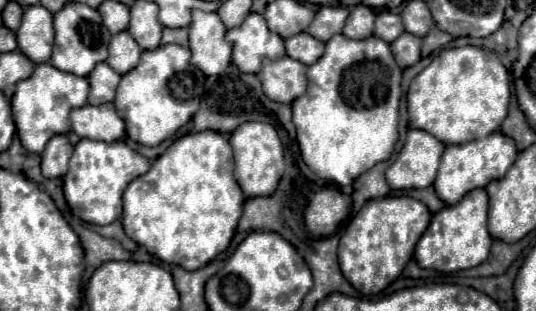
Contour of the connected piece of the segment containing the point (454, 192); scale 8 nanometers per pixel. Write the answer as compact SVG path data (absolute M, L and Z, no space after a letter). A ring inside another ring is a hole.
M501 126L497 132L491 132L485 138L471 140L465 144L449 144L445 146L445 152L441 156L441 166L435 178L435 192L445 204L457 204L471 188L485 188L491 180L503 178L507 168L517 158L517 146L515 140L505 136L501 132Z

